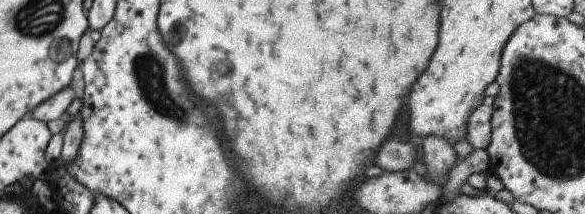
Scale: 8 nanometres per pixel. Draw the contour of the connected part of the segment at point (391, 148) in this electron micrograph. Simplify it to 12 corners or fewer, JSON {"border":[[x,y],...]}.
{"border":[[388,138],[374,164],[382,170],[412,169],[416,150]]}

